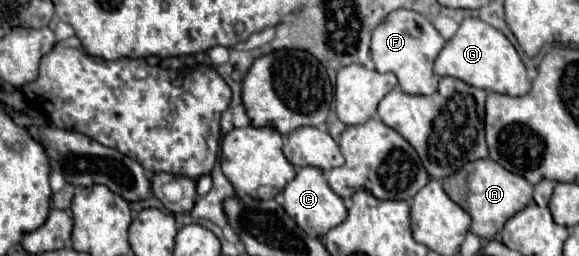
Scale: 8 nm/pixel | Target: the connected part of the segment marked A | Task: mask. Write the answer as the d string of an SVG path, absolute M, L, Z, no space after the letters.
M479 159L465 165L465 199L469 199L467 213L471 215L471 231L483 239L493 239L509 217L533 201L533 185L491 159Z

